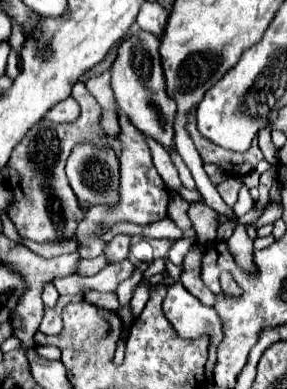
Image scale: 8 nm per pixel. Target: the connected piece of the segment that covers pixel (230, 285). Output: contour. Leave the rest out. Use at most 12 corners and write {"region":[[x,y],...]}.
{"region":[[223,272],[221,289],[227,297],[239,297],[241,287],[231,273]]}

